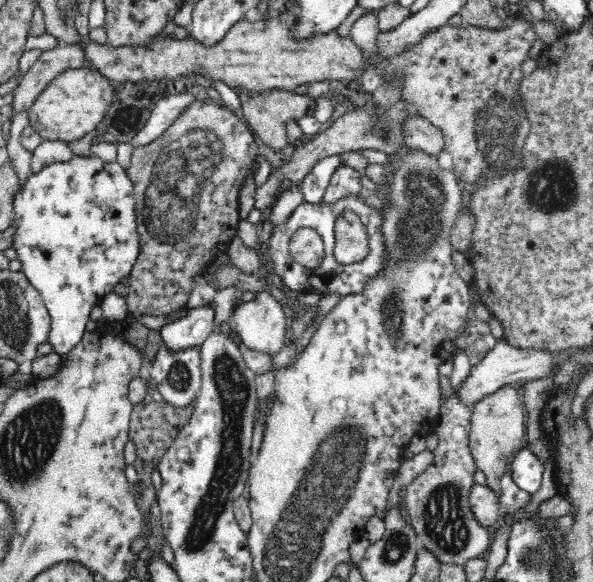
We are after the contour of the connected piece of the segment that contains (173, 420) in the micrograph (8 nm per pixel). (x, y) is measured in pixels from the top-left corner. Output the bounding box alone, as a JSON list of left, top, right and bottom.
[129,400,193,510]

